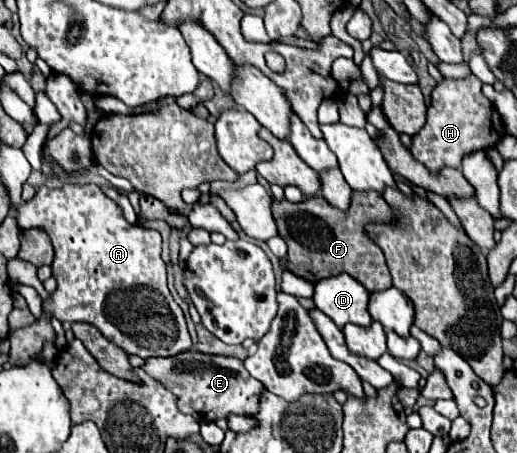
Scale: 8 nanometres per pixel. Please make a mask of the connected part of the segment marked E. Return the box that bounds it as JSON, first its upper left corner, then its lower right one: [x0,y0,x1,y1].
[141,350,265,422]

